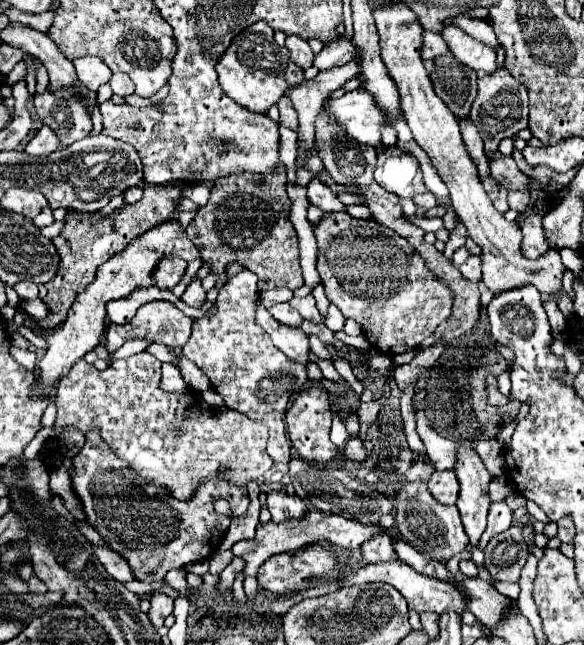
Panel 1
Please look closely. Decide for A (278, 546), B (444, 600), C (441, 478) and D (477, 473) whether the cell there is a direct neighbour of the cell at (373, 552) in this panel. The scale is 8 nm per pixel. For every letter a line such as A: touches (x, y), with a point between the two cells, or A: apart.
A: touches (372, 537)
B: touches (380, 561)
C: apart
D: apart

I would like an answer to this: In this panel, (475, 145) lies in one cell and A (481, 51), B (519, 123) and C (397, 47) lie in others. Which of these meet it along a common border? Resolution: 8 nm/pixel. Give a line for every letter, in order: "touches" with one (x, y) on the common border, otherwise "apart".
A: apart
B: touches (480, 135)
C: touches (470, 156)

